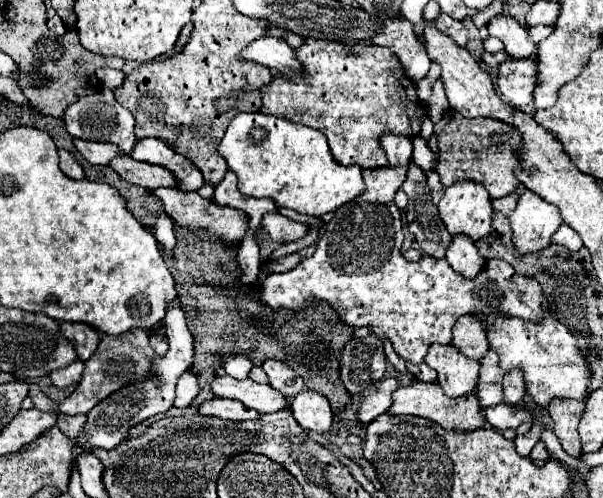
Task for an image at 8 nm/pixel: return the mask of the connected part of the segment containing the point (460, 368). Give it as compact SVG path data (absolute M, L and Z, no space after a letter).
M432 344L424 362L438 372L438 382L450 398L466 396L478 382L480 362L464 356L454 344Z

